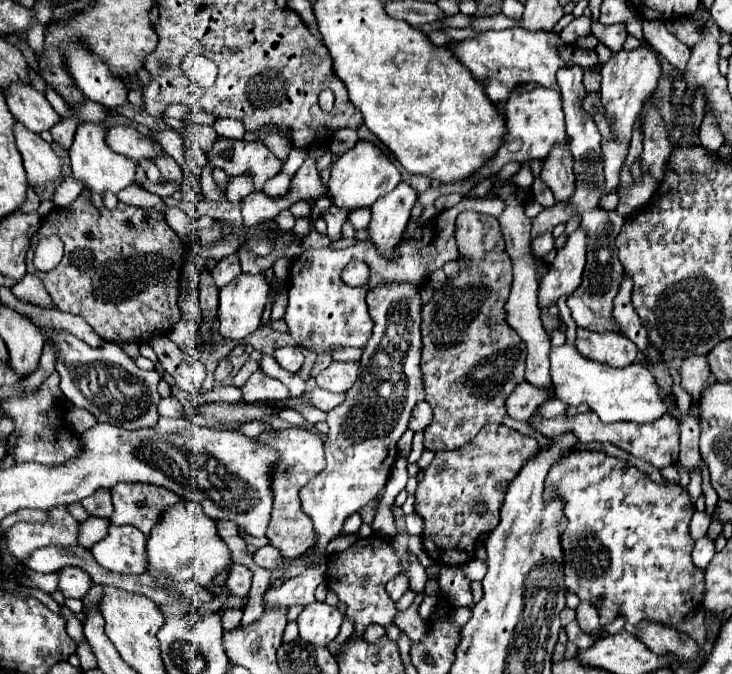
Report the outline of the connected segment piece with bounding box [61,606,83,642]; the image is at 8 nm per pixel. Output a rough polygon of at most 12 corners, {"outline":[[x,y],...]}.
{"outline":[[61,606],[61,614],[67,620],[69,636],[79,642],[83,636],[83,624],[75,614]]}

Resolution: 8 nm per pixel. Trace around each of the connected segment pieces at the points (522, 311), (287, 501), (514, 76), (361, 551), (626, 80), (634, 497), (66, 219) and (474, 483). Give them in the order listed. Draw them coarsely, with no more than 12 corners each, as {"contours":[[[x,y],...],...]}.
{"contours":[[[497,184],[499,216],[513,262],[507,326],[527,346],[525,380],[551,384],[549,336],[539,318],[539,256],[531,218]],[[303,428],[263,432],[279,452],[267,538],[289,560],[313,542],[299,488],[325,466],[321,438]],[[479,32],[449,48],[505,102],[519,84],[557,90],[559,36]],[[359,538],[327,558],[327,588],[355,626],[395,624],[391,540]],[[651,46],[615,52],[601,98],[615,118],[603,138],[607,192],[619,186],[633,122],[661,78]],[[625,460],[551,470],[567,590],[603,626],[703,604],[695,506]],[[53,208],[57,310],[107,342],[179,322],[183,246],[163,214]],[[483,426],[415,492],[435,564],[473,558],[533,436]]]}

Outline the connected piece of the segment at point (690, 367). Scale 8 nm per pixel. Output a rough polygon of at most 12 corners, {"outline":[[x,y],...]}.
{"outline":[[689,356],[679,374],[693,400],[701,398],[711,368],[707,356]]}

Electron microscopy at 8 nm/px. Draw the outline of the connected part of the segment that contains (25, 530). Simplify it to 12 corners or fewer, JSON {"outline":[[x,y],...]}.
{"outline":[[69,506],[47,522],[17,522],[5,530],[5,550],[25,564],[43,546],[79,548]]}

